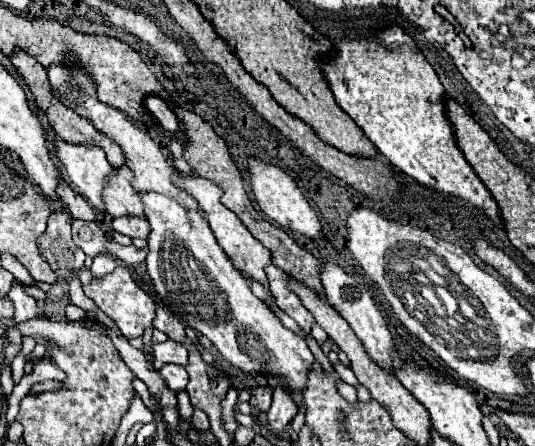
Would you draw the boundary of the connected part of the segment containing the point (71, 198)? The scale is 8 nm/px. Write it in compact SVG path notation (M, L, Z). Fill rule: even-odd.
M65 181L59 183L57 193L59 193L59 197L63 199L63 203L67 205L69 213L73 215L73 219L83 219L83 221L95 221L95 219L97 219L95 209L93 209L79 193L75 193Z

